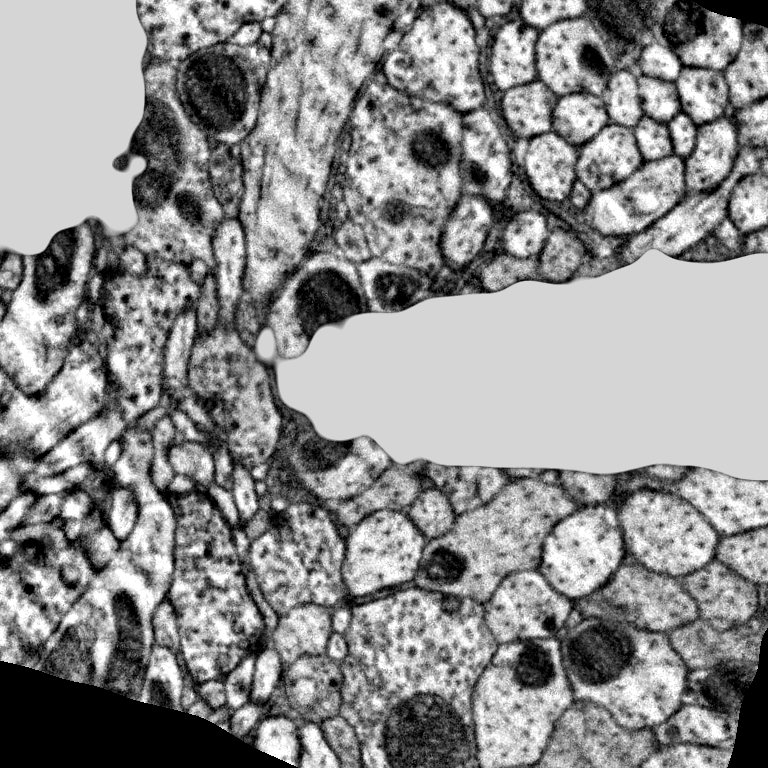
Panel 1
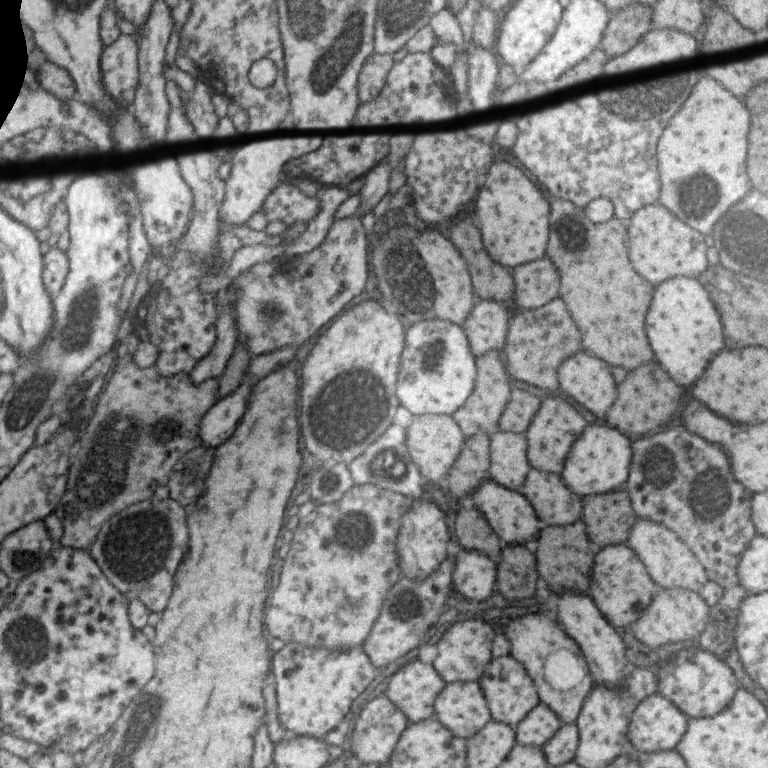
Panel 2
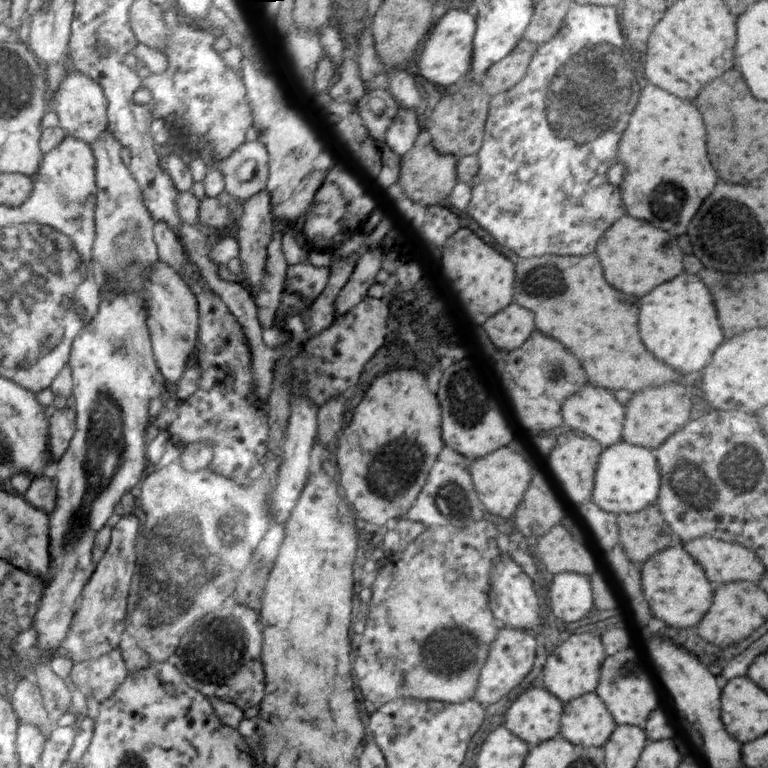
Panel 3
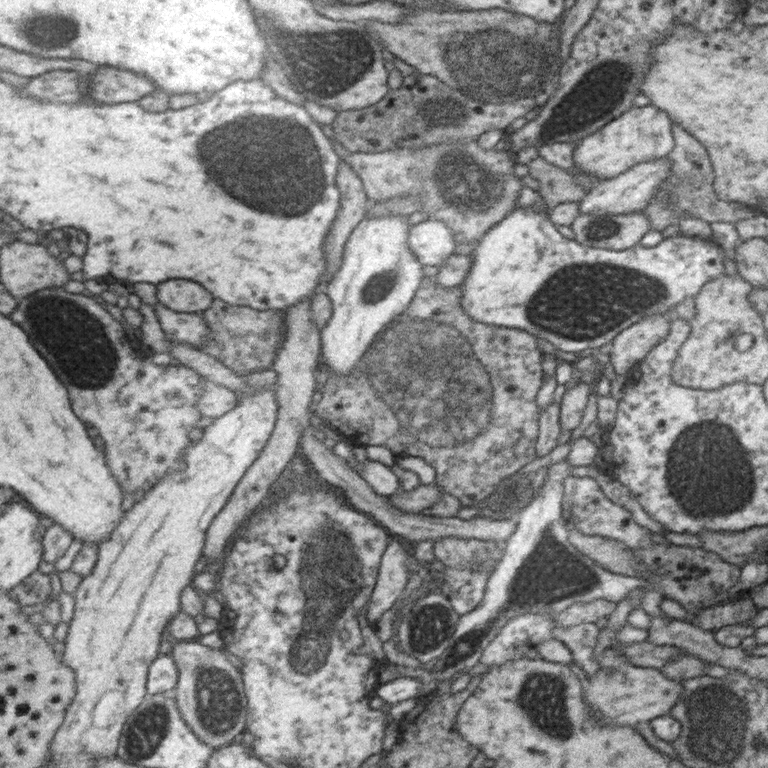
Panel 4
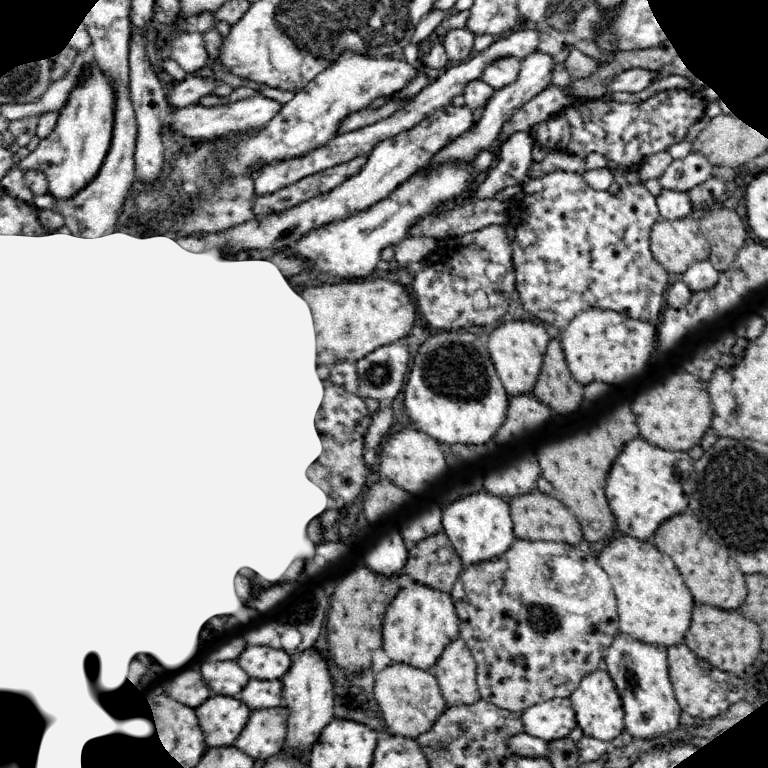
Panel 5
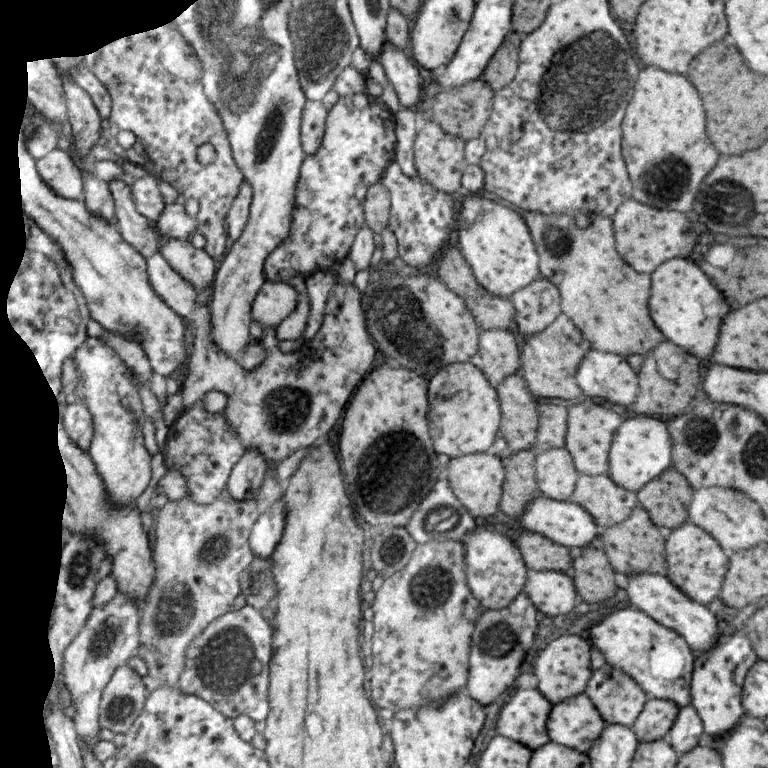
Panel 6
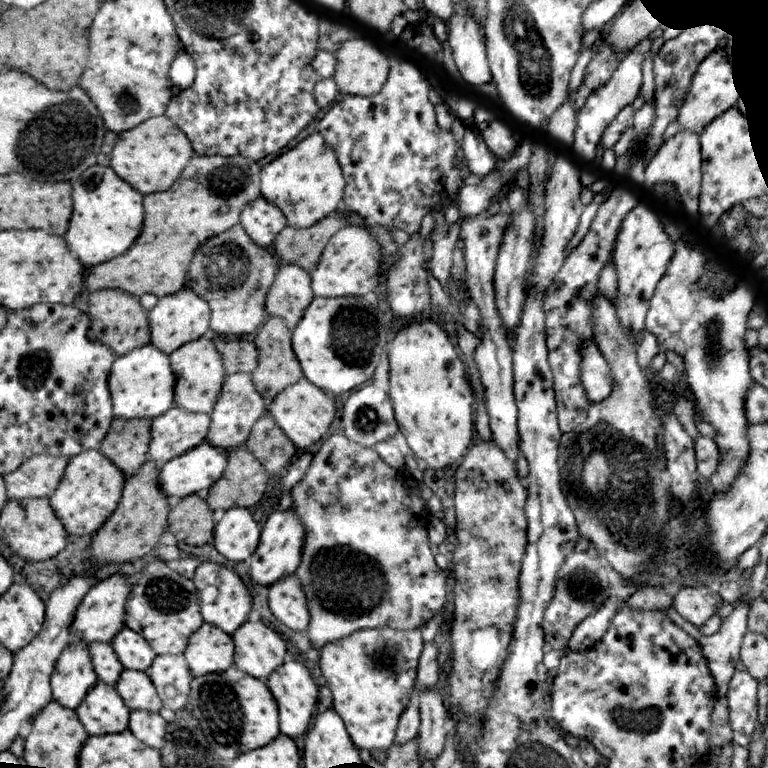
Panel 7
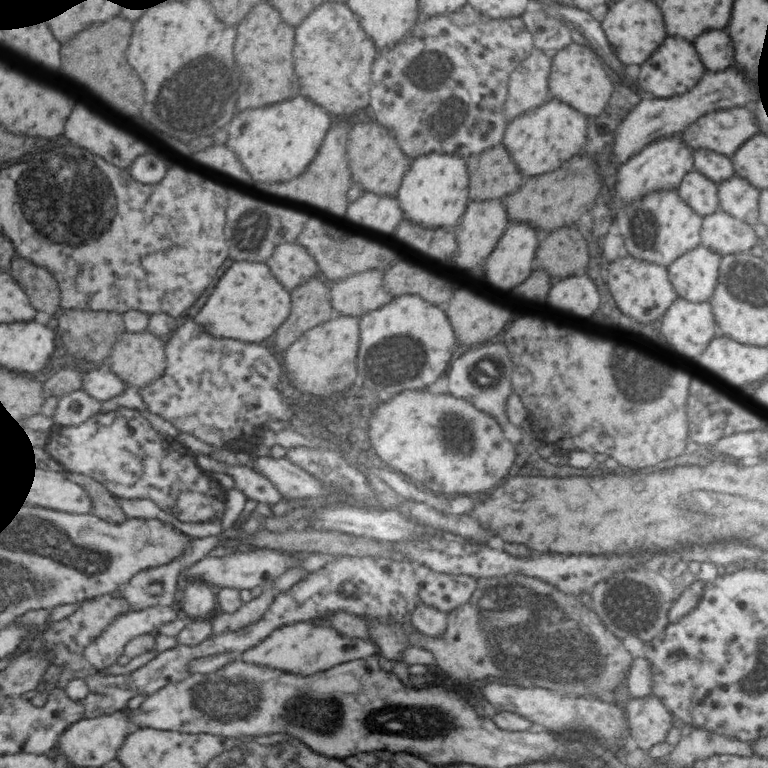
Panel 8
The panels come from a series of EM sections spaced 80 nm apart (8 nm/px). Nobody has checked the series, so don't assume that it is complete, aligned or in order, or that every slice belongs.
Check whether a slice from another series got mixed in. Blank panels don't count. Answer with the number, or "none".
4

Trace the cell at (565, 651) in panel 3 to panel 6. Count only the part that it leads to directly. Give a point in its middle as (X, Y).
(563, 669)

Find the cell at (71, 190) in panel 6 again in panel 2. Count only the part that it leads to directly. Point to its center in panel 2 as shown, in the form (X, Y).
(122, 67)

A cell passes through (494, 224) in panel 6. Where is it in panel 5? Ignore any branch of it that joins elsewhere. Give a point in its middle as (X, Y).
(608, 346)

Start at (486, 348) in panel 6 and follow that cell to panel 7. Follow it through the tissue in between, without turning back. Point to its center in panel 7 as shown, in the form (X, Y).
(291, 292)

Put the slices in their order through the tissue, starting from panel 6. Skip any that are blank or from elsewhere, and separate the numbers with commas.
6, 2, 1, 3, 8, 7, 5

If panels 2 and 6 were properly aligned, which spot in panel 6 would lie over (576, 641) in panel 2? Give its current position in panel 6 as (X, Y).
(672, 628)

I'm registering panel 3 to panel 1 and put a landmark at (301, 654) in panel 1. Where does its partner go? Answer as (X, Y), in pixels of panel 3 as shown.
(431, 151)

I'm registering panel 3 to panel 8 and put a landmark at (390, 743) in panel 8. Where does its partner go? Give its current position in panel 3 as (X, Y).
(81, 416)

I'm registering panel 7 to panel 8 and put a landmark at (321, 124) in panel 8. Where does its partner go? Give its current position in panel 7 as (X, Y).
(95, 258)

